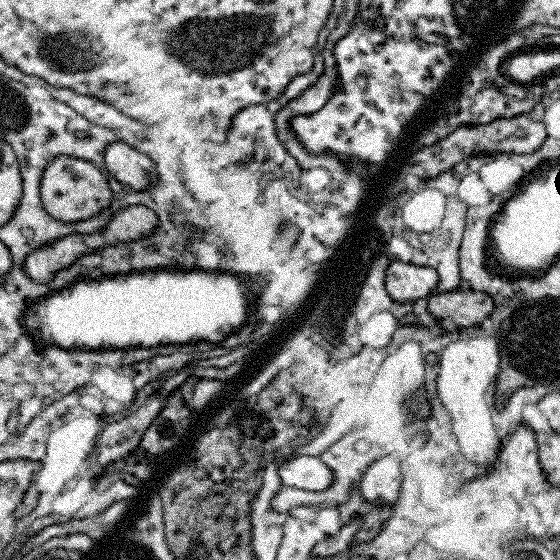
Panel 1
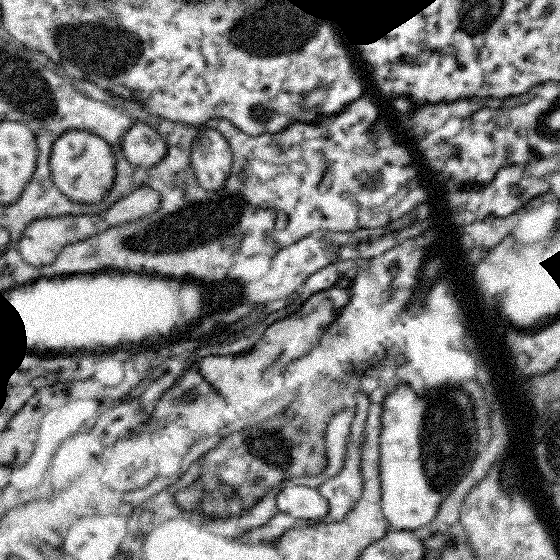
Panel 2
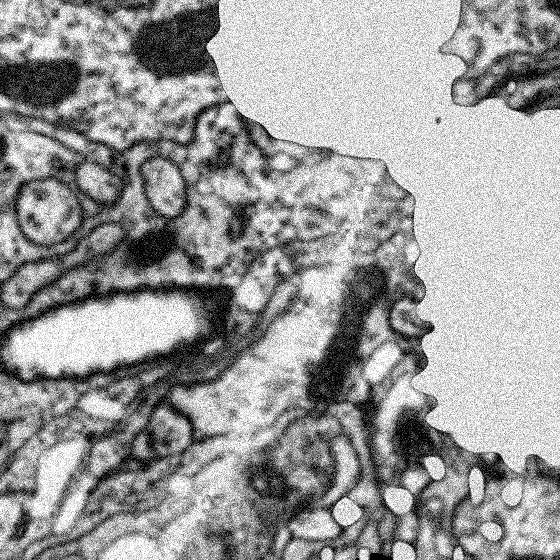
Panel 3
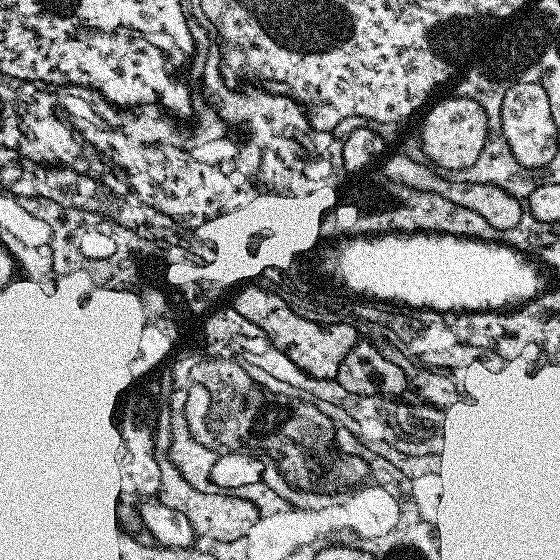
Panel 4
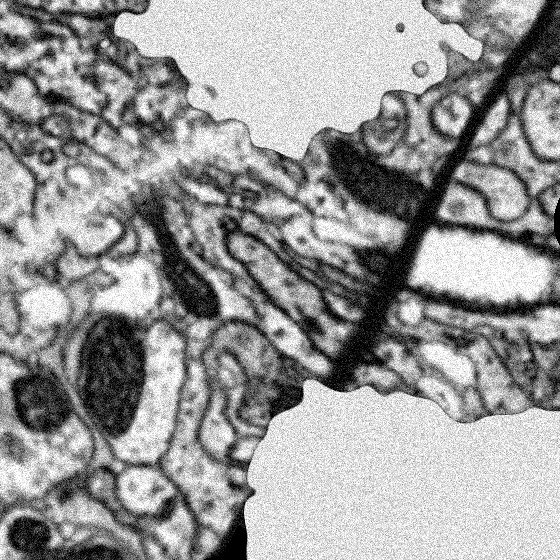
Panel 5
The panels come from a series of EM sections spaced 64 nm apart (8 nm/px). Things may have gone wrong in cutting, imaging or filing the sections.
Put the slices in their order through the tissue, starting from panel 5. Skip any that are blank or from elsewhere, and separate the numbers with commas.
5, 2, 4, 3, 1

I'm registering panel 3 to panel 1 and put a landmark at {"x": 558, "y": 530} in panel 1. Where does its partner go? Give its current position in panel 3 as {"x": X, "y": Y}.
{"x": 558, "y": 547}

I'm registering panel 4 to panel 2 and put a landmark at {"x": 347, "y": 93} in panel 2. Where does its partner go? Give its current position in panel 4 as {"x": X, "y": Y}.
{"x": 233, "y": 94}

